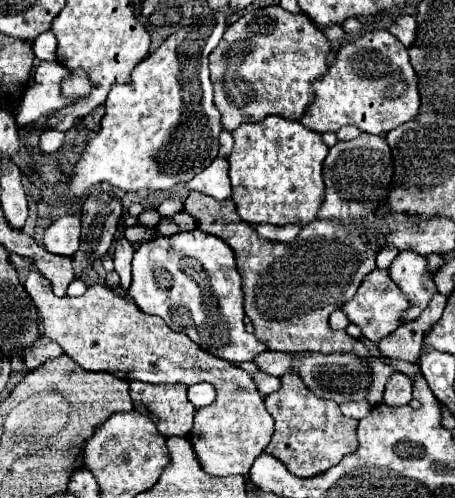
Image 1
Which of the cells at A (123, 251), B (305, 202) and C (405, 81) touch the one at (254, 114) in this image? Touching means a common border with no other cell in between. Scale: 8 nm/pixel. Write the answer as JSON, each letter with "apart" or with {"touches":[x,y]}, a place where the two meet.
{"A":"apart","B":{"touches":[265,118]},"C":{"touches":[314,91]}}

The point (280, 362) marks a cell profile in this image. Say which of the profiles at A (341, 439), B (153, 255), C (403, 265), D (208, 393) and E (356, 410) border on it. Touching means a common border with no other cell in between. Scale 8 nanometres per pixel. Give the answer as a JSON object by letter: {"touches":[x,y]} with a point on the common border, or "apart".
{"A":{"touches":[309,388]},"B":{"touches":[259,353]},"C":"apart","D":"apart","E":{"touches":[353,400]}}

